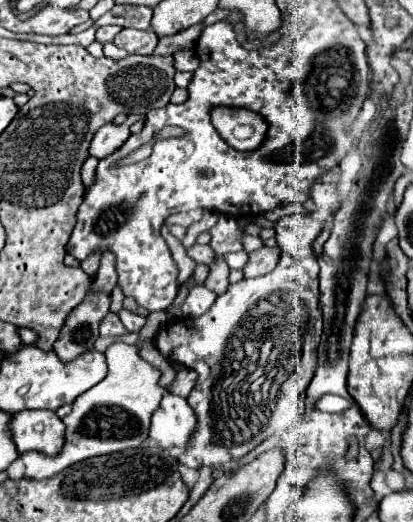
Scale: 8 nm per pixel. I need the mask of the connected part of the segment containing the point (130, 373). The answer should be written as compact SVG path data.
M116 342L104 354L108 360L108 376L74 400L72 412L64 418L66 444L62 452L58 456L46 456L40 452L20 456L26 466L26 478L44 480L86 458L138 448L148 436L150 416L158 408L160 398L164 394L160 386L162 372L142 360L136 346Z

